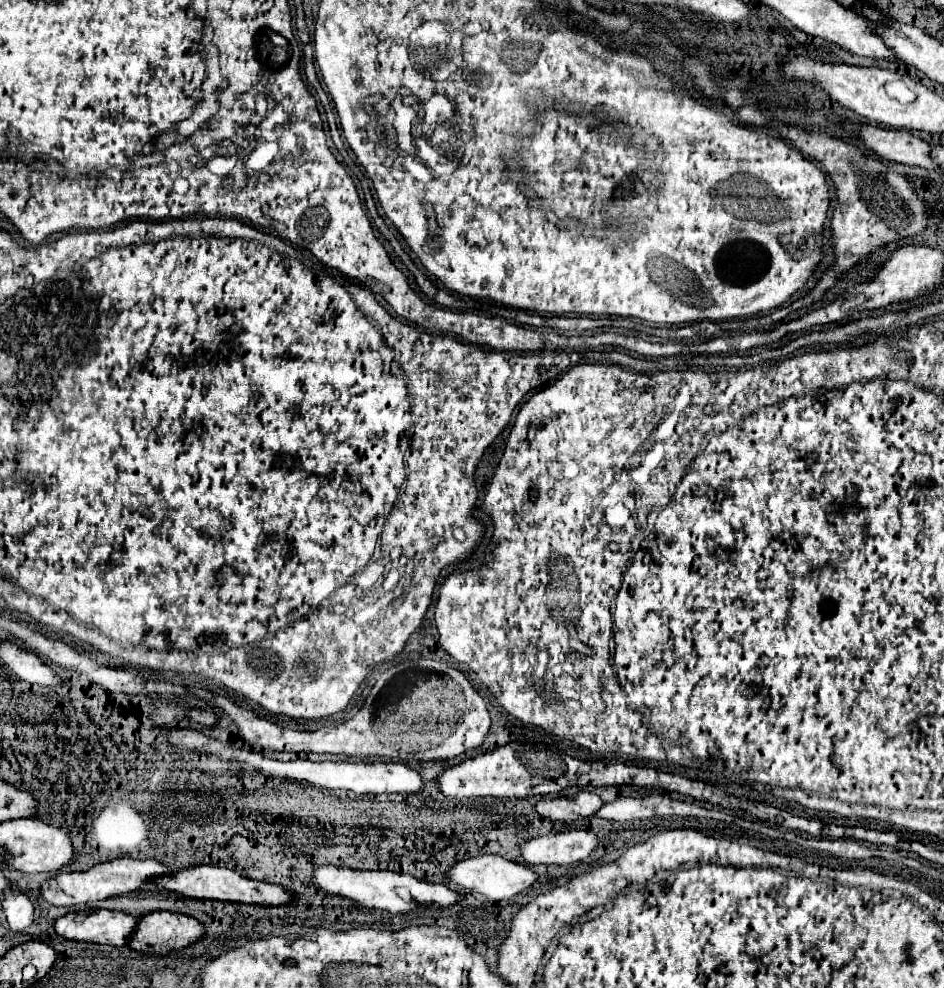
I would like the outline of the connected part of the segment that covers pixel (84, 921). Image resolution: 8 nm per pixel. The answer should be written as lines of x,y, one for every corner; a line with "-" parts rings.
109,909
69,911
67,915
55,919
53,929
65,939
121,947
135,929
135,917

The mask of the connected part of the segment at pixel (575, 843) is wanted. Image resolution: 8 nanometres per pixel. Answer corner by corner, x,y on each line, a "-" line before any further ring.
565,831
539,835
521,843
519,851
529,865
567,865
589,857
597,847
597,837
587,831

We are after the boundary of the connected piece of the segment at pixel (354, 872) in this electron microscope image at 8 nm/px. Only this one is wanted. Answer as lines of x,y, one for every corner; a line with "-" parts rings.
319,865
313,869
311,883
317,889
323,889
325,893
349,897
363,907
387,909
393,913
407,913
413,909
415,903
427,903
427,905
433,903
435,907
445,907
459,901
459,895
451,891
447,885
419,881
411,875
401,875
395,871
367,871
367,869
349,869
349,867
337,867
337,865

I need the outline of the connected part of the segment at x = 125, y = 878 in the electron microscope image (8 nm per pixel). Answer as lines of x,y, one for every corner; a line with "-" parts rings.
119,857
113,861
105,861
105,863
97,863
95,867
87,869
87,871
59,871
55,877
43,881
39,893
45,901
53,903
53,905
79,905
79,903
93,903
99,899
107,899
107,897
115,897
115,895
123,895
135,889
141,889
143,883
147,883
149,877
155,875
163,875
169,873
171,869
161,865
159,861
153,859
129,859
129,857

